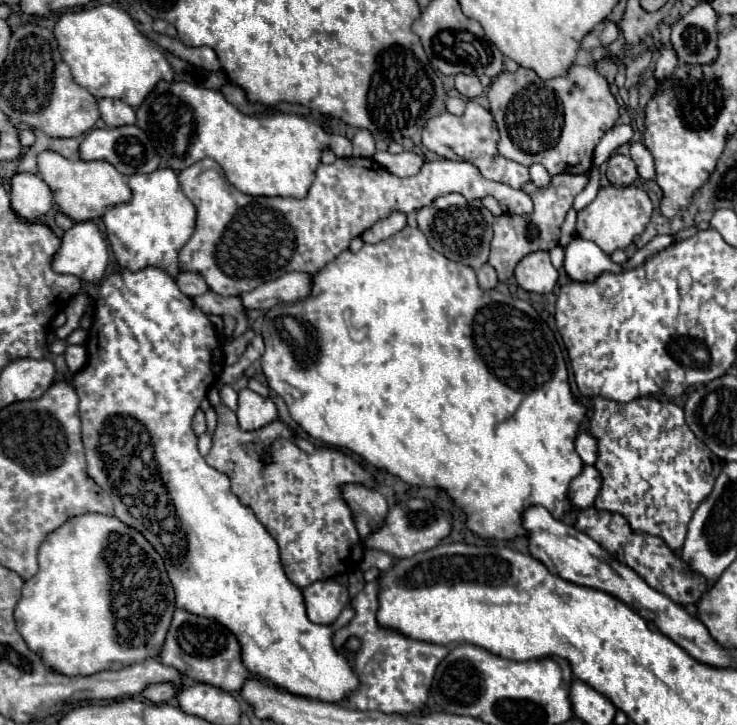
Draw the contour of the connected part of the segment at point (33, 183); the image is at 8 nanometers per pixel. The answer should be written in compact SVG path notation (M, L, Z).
M15 173L11 185L11 207L25 219L37 219L53 207L53 197L45 181L33 173Z

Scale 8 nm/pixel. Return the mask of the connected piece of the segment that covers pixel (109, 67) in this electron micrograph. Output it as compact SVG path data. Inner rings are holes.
M97 5L79 13L63 13L53 33L75 83L83 85L97 99L121 99L133 109L139 109L159 81L173 81L173 69L161 47L139 33L131 15L119 7Z

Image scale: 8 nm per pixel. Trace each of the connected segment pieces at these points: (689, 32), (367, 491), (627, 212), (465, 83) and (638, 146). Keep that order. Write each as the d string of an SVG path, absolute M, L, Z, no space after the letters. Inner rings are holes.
M707 1L697 3L671 29L671 47L679 63L711 65L719 55L717 13Z
M347 483L341 487L341 495L353 513L361 539L365 539L383 523L387 515L387 501L377 489L365 487L361 483Z
M635 185L629 187L601 187L593 203L577 213L577 233L581 239L595 241L607 255L617 249L627 249L637 235L641 235L649 223L653 205L647 193Z
M463 73L455 75L455 89L467 99L475 99L483 93L483 87L481 87L479 79L475 75L463 75Z
M631 143L631 159L635 161L641 179L645 181L655 179L655 161L643 143Z

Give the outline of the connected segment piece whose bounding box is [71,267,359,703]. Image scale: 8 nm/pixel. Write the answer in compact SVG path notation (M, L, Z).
M147 267L147 269L137 271L137 273L131 273L131 271L123 269L121 273L107 275L101 283L99 297L95 301L93 323L91 323L85 347L87 347L87 353L89 353L89 361L81 371L77 371L73 375L71 385L75 387L77 395L79 395L79 411L81 411L81 421L83 421L83 445L85 445L89 475L95 479L97 485L103 487L103 491L109 493L109 497L115 505L115 517L119 521L123 521L125 525L143 533L143 537L147 537L147 541L163 557L165 569L167 569L171 585L175 589L177 607L183 609L183 611L207 617L207 619L215 619L223 627L231 629L231 633L235 633L235 637L241 645L243 665L253 675L259 675L261 679L273 683L275 687L281 687L281 689L285 689L293 695L325 701L325 703L335 703L335 701L339 701L339 697L343 697L343 693L351 693L351 689L355 689L355 685L359 685L359 681L355 681L355 673L351 673L351 669L347 669L347 661L343 661L343 657L339 657L339 653L335 653L335 647L331 645L333 627L315 625L307 619L307 609L303 609L303 593L297 585L291 585L291 581L287 581L287 573L285 573L281 557L279 557L277 541L257 521L255 513L249 507L241 505L237 495L231 491L229 477L219 473L217 469L209 467L205 463L205 459L201 457L201 453L197 451L197 437L191 429L191 421L193 421L193 415L199 409L201 401L205 399L207 389L211 387L213 381L217 381L217 377L223 371L219 335L217 335L217 329L213 327L213 323L207 319L207 315L201 309L195 307L193 299L189 299L187 295L183 295L179 291L175 279L169 277L165 271L161 271L157 267Z

